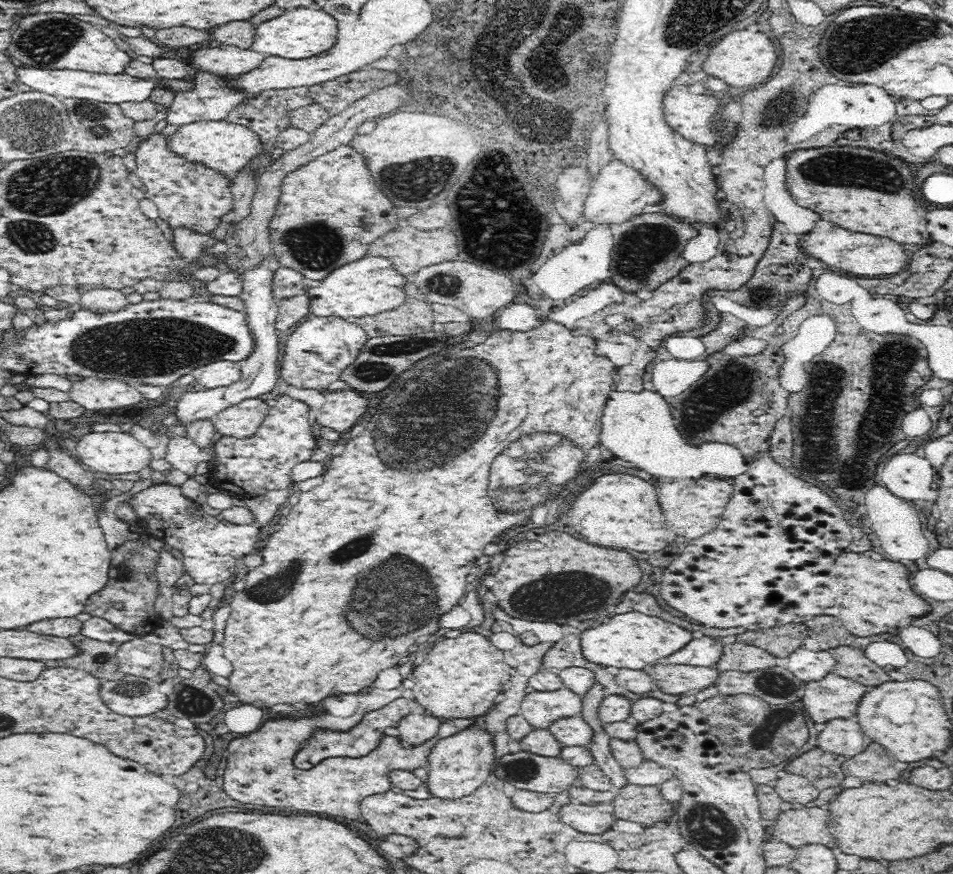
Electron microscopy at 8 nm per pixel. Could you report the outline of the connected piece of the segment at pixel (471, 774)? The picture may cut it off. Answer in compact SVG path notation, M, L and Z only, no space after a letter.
M470 729L443 738L432 748L424 778L428 796L442 800L458 800L478 790L494 772L497 759L491 737L486 731Z

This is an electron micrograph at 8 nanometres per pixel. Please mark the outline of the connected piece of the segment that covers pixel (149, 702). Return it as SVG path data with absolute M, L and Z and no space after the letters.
M105 681L102 686L102 698L114 712L132 717L154 715L158 710L167 708L169 703L169 696L159 690L150 690L143 695L132 697L125 693L120 694L116 689L108 690Z

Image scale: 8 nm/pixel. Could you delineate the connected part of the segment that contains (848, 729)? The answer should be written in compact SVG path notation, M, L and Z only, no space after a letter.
M842 717L827 720L817 740L817 748L846 758L863 752L868 744L870 738L862 732L860 724Z

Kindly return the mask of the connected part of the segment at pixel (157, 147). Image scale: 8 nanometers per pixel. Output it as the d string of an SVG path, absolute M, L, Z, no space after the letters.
M161 134L152 135L146 142L140 141L136 150L137 168L134 172L146 186L145 197L155 202L159 210L159 217L164 222L168 222L168 226L173 231L188 230L202 235L210 235L223 220L223 216L232 212L233 209L233 196L228 188L228 179L221 172L198 164L190 164L182 157L168 151L168 148L165 147L166 137Z

